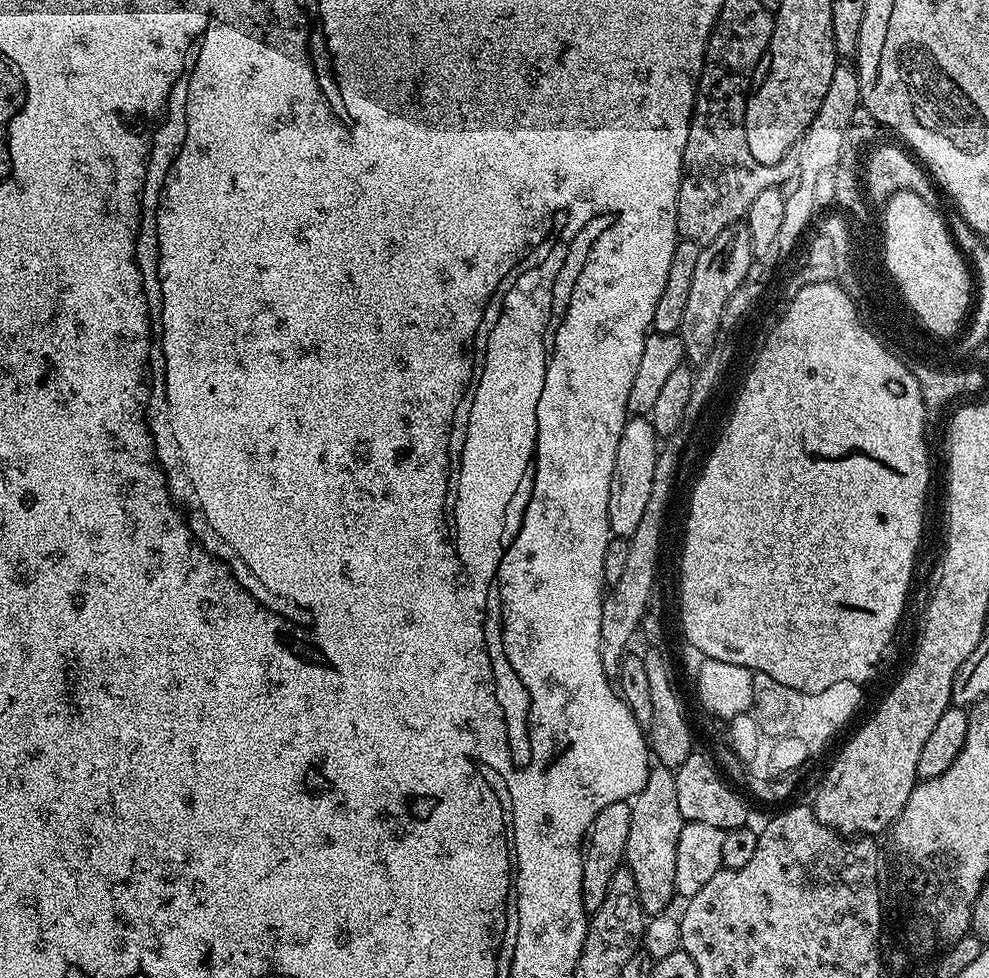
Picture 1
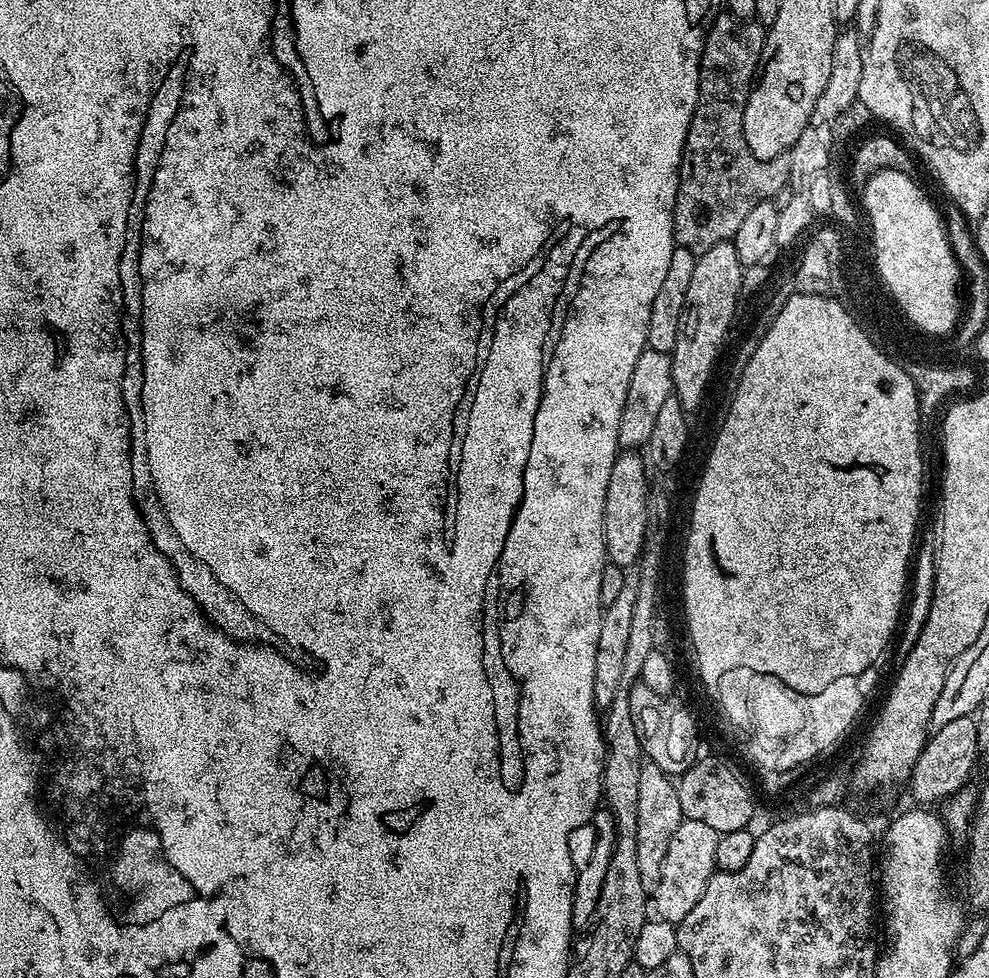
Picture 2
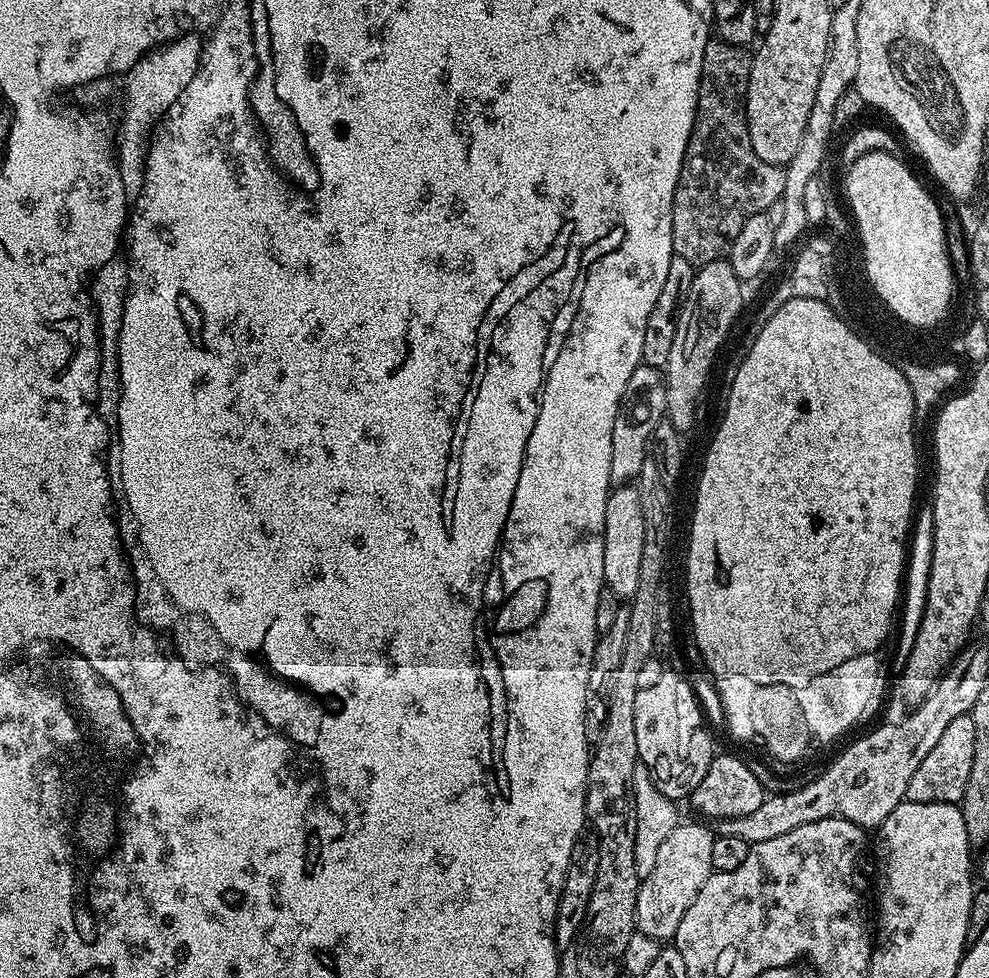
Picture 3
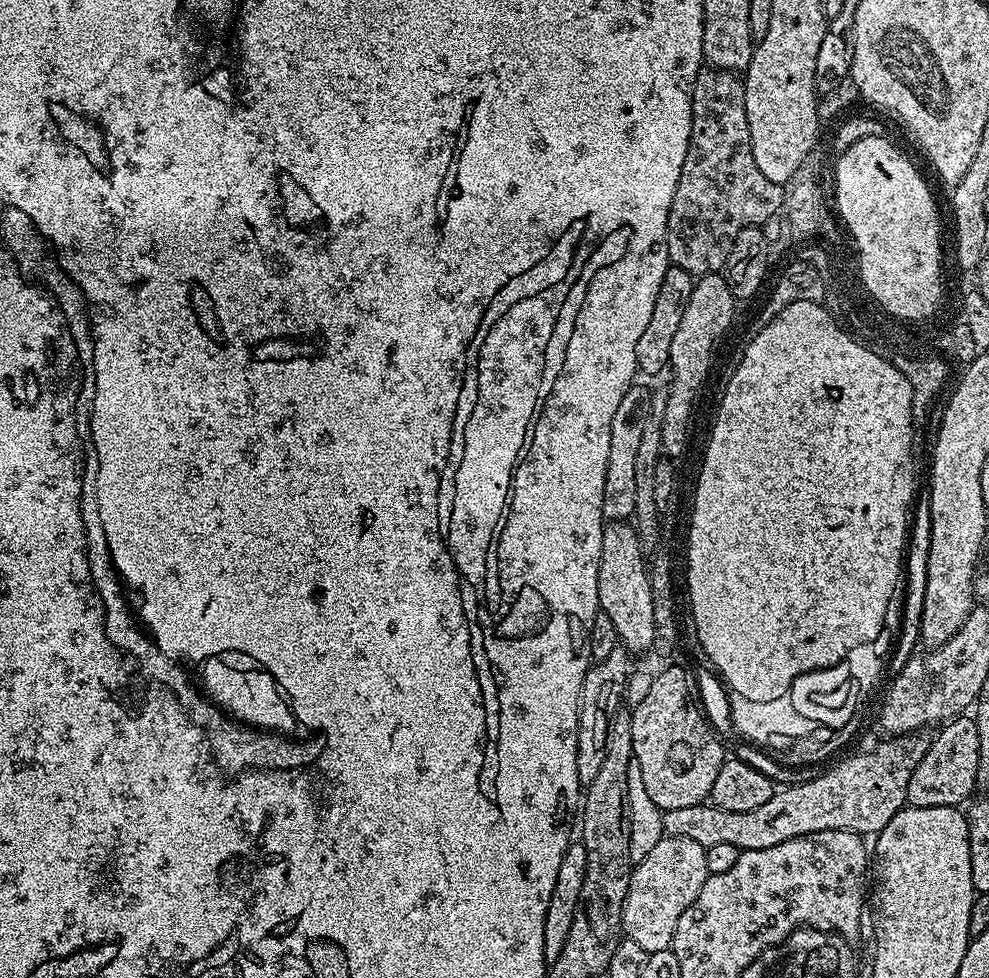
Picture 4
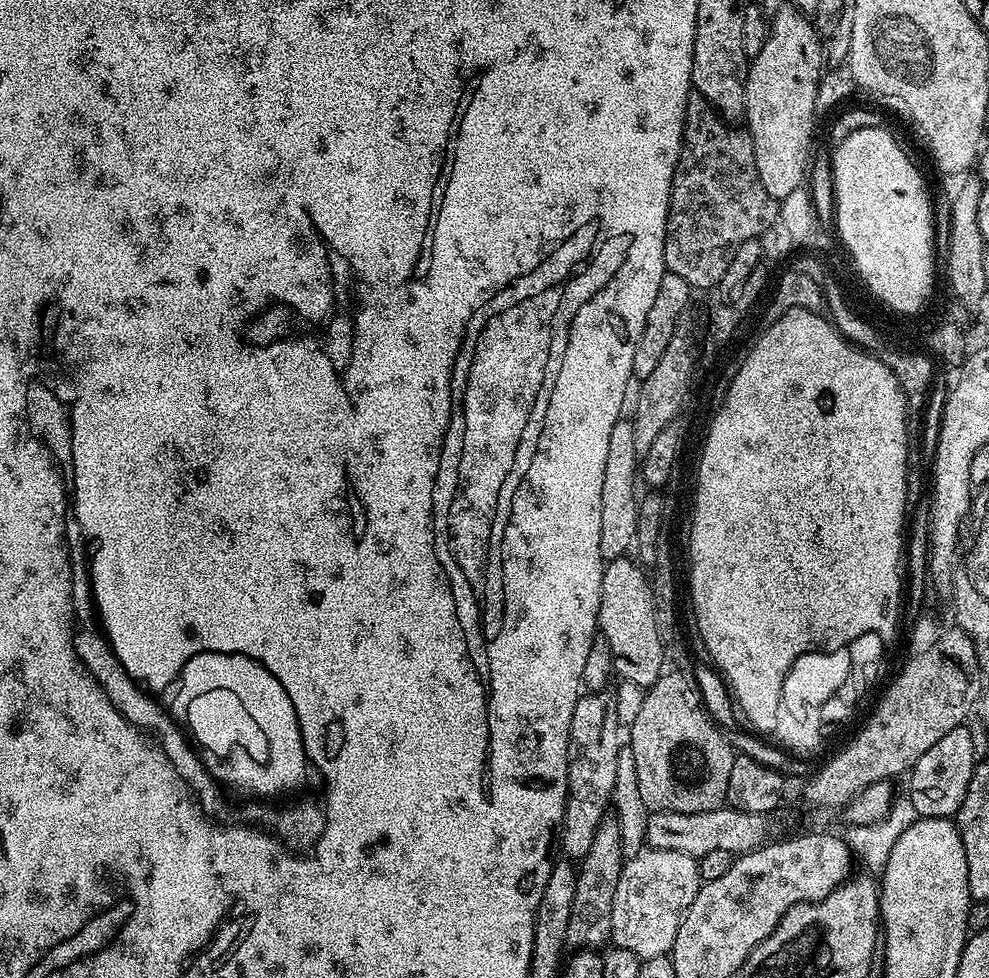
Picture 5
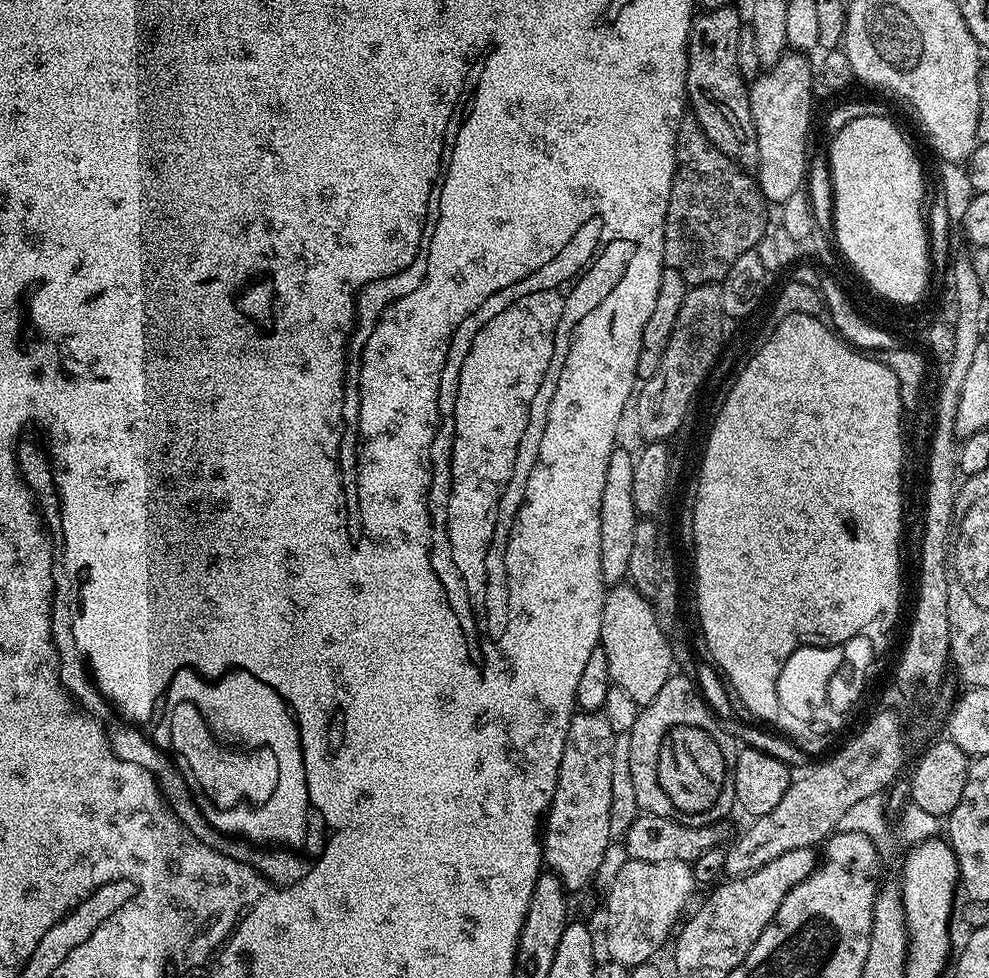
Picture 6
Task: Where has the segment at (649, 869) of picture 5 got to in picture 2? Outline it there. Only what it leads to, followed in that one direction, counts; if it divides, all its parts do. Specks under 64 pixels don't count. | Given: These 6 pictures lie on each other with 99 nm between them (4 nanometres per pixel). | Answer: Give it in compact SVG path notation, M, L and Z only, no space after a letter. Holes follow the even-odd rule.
M681 820L678 830L674 830L674 838L670 838L670 847L666 849L666 862L662 862L662 878L651 893L650 904L655 915L667 924L680 924L702 894L706 894L706 886L716 871L714 849L718 846L720 833L710 830L710 826L693 820Z

